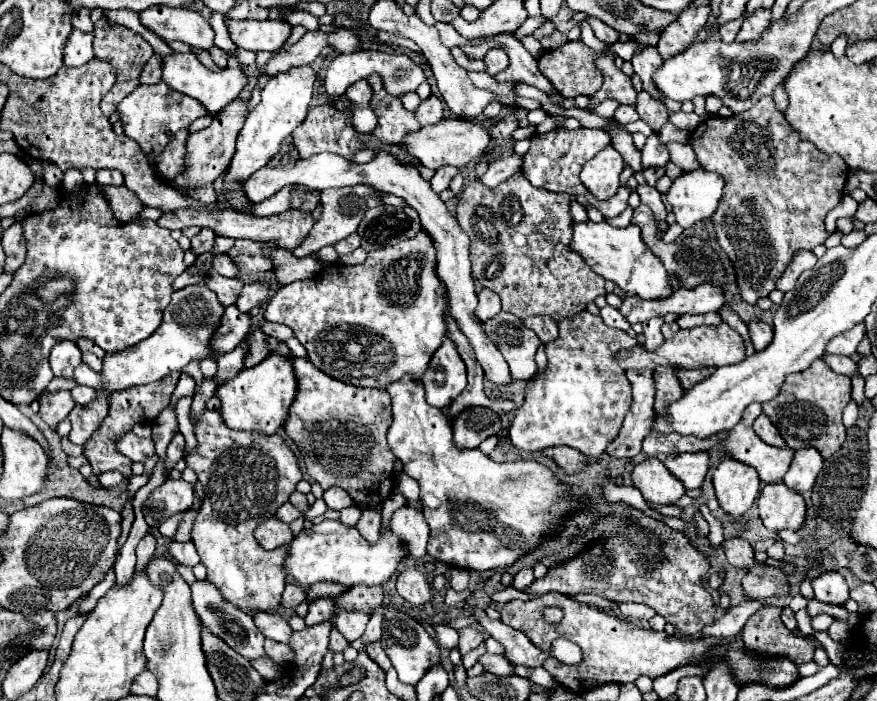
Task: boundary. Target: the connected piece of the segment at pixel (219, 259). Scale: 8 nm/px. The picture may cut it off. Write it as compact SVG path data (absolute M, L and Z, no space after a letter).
M214 254L214 258L212 258L212 268L214 268L218 274L226 276L226 278L238 276L238 268L236 268L236 264L232 262L232 258L230 258L228 254Z

